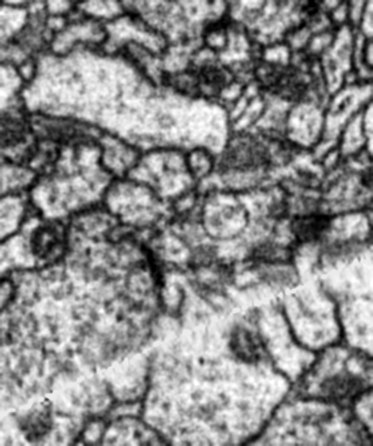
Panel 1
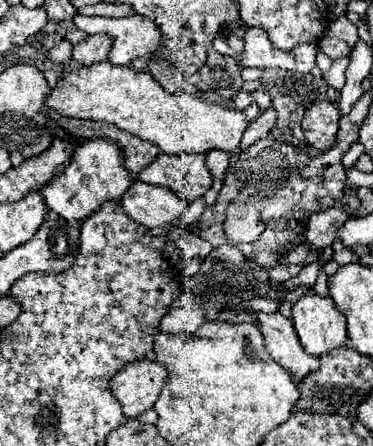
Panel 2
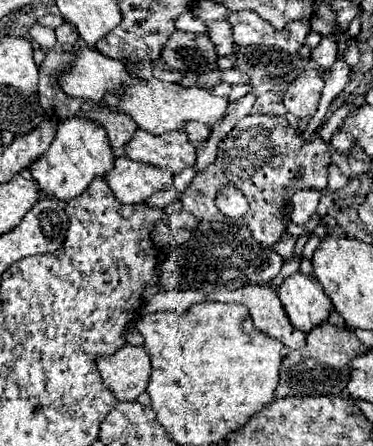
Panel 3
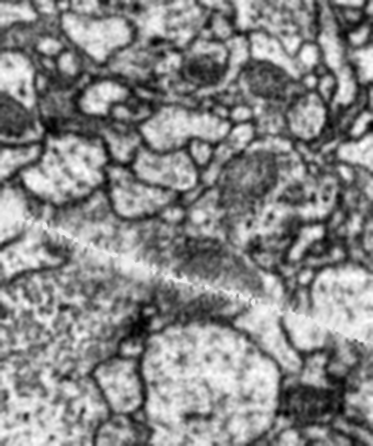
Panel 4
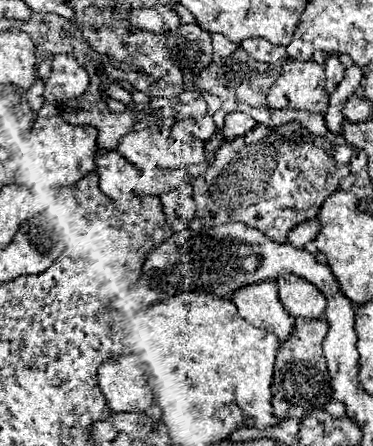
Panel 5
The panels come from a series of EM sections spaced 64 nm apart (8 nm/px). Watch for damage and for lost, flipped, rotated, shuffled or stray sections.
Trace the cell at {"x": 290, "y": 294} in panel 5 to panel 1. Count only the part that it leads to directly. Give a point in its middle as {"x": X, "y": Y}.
{"x": 314, "y": 317}

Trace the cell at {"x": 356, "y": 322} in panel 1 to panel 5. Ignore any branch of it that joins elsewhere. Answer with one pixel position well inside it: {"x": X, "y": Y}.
{"x": 366, "y": 265}

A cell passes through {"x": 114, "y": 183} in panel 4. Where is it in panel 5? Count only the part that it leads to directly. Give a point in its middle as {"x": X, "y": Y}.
{"x": 119, "y": 179}

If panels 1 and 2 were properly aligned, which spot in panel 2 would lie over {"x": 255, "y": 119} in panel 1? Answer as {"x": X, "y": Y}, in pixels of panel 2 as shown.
{"x": 274, "y": 123}

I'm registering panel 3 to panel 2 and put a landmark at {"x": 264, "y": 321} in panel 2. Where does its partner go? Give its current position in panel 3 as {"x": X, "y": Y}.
{"x": 256, "y": 302}

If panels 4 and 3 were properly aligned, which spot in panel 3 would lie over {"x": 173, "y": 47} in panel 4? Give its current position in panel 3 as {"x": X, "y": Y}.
{"x": 150, "y": 29}

